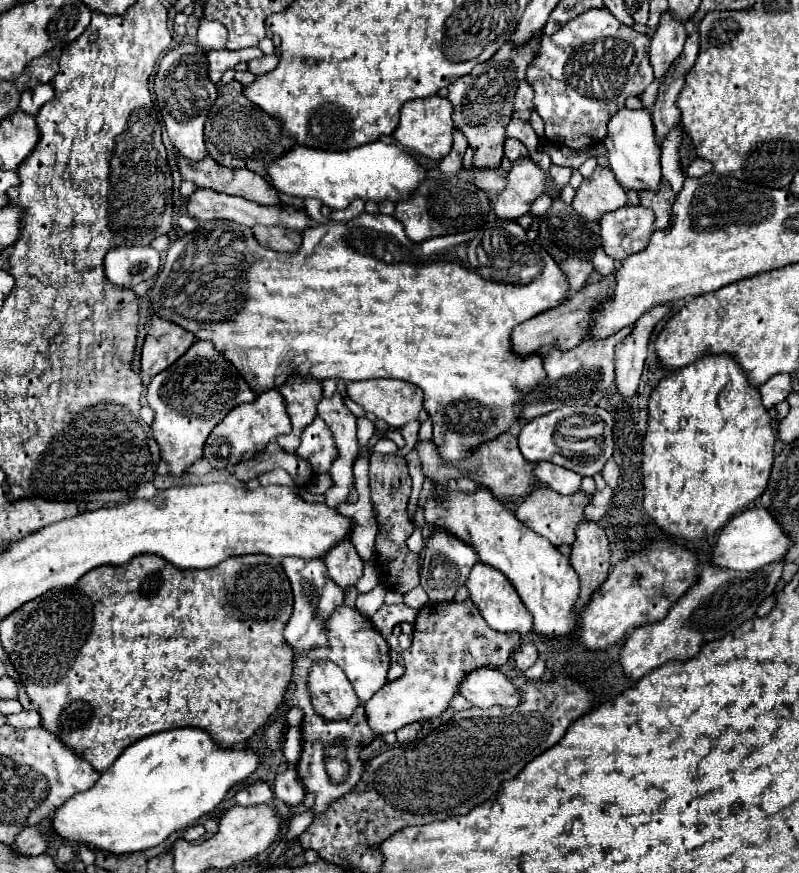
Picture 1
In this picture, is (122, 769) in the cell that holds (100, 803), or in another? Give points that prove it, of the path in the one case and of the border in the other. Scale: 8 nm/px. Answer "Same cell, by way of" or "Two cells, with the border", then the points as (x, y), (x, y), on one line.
Same cell, by way of (118, 788)

